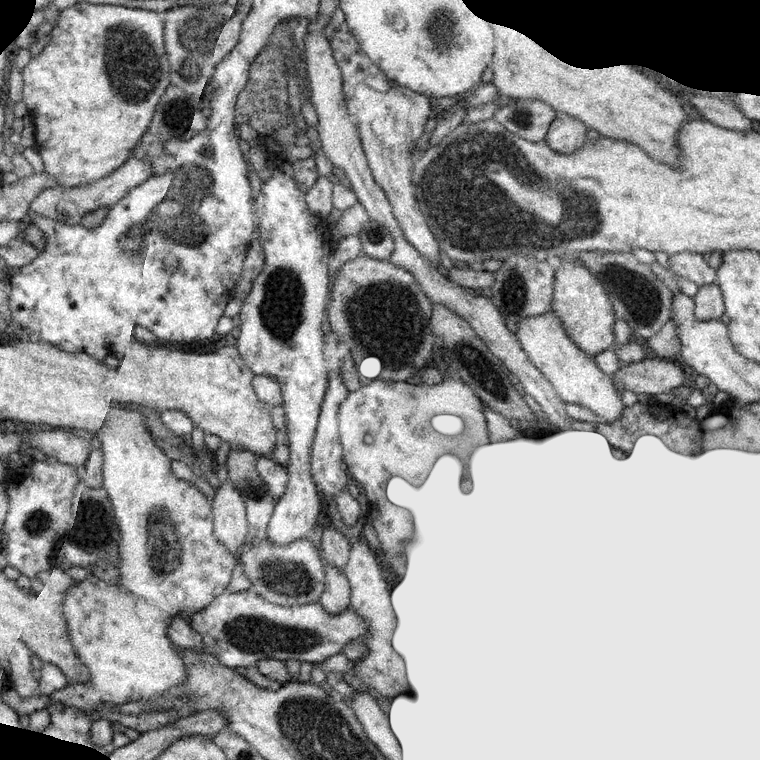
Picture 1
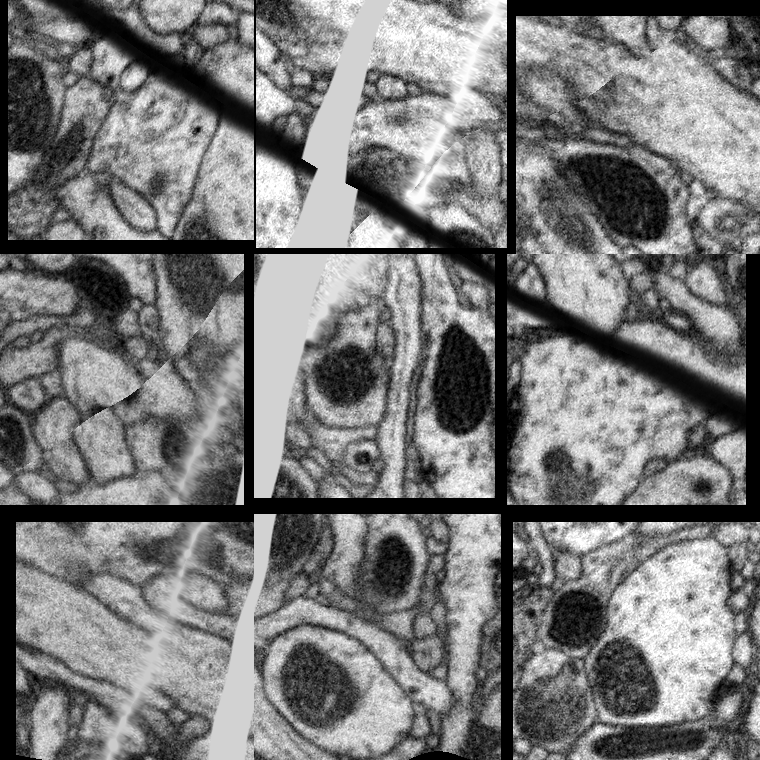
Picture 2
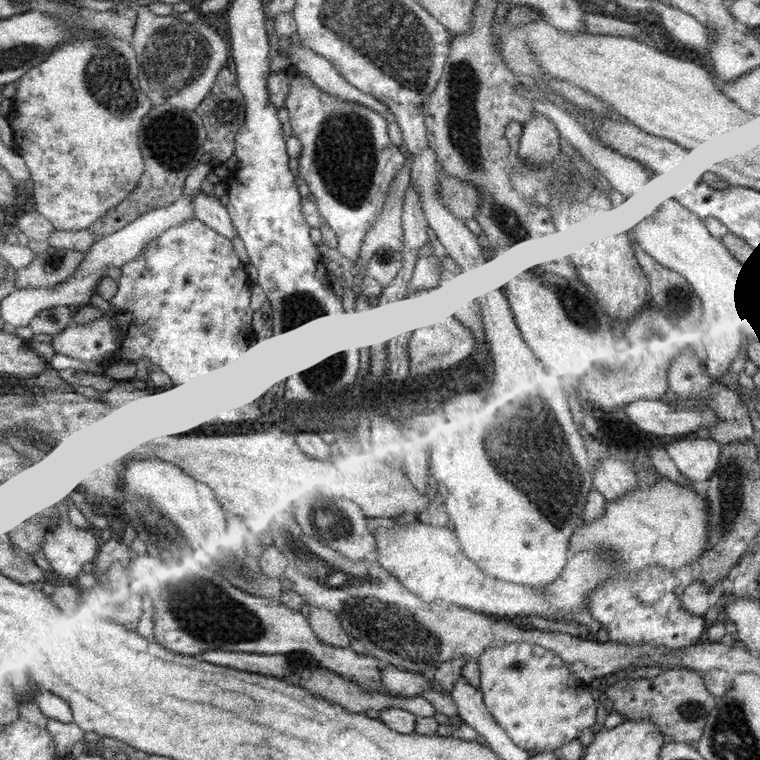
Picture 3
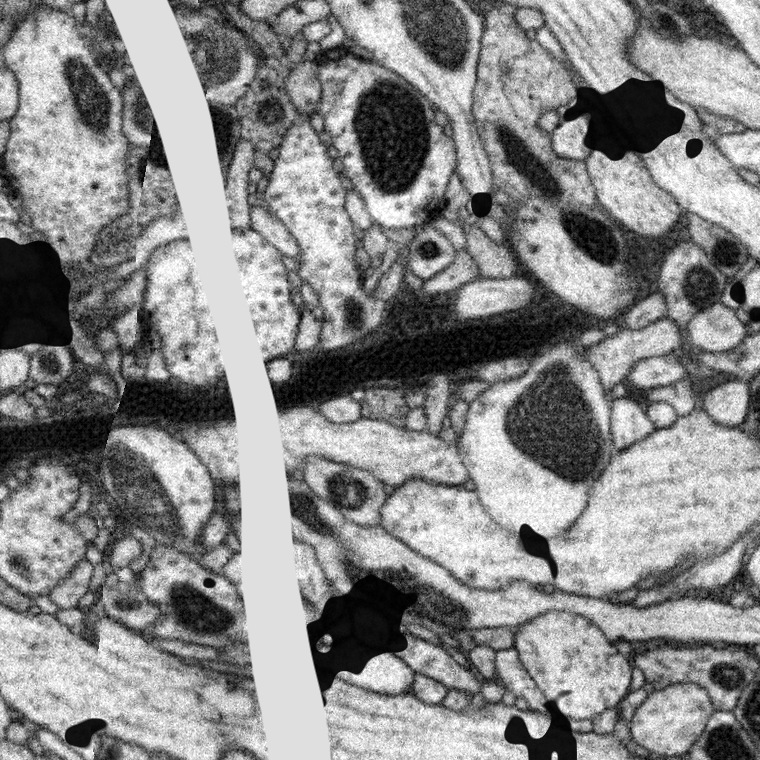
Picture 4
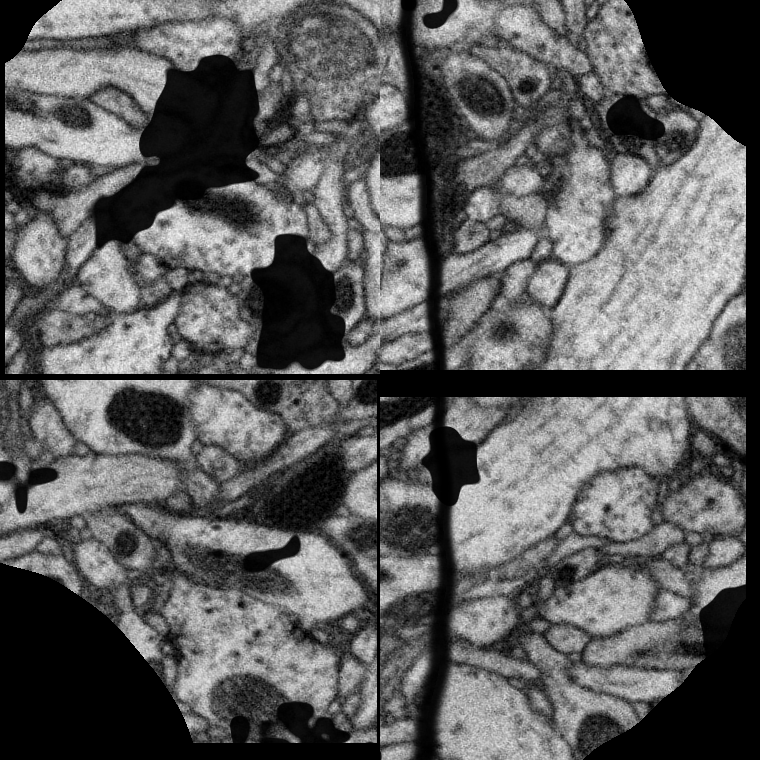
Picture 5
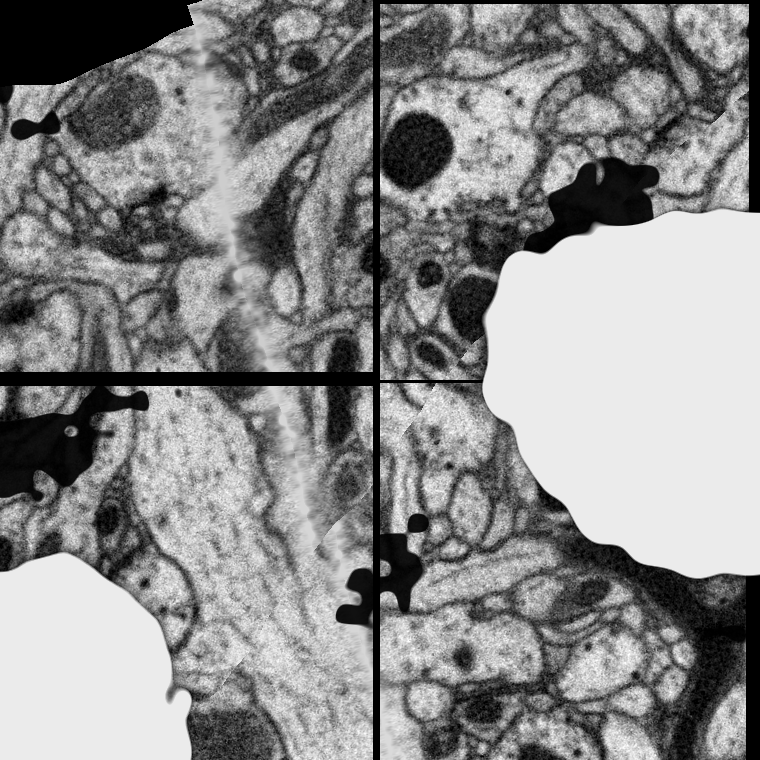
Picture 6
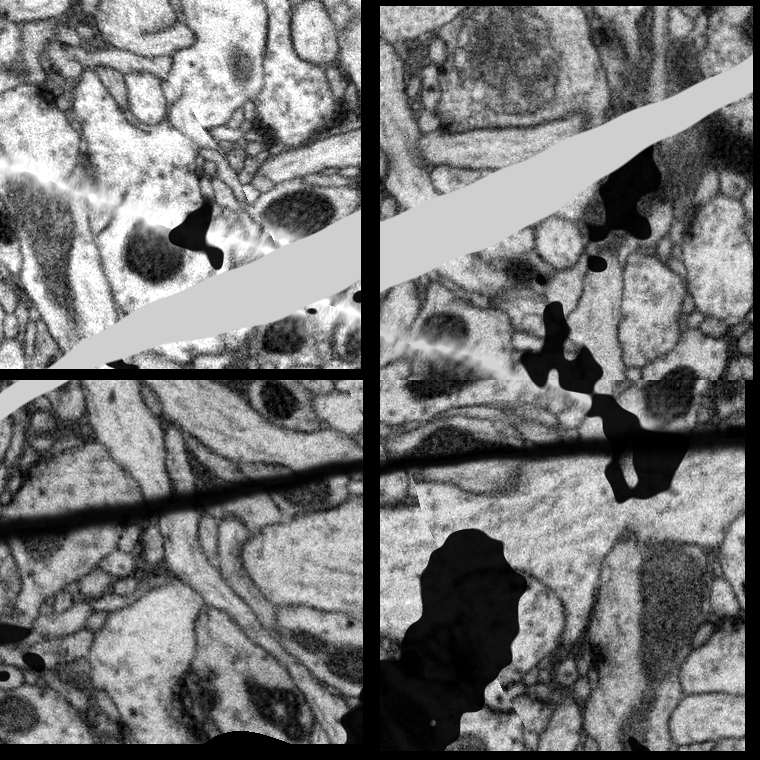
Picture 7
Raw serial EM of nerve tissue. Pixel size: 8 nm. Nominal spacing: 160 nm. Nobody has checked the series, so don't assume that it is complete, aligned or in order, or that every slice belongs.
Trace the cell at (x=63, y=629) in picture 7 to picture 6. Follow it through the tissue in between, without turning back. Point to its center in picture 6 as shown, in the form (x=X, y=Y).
(x=57, y=193)

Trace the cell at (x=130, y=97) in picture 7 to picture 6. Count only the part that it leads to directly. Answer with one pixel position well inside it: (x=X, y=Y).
(x=586, y=113)

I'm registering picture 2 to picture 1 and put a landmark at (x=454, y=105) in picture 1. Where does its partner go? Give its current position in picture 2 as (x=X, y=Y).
(x=293, y=616)

